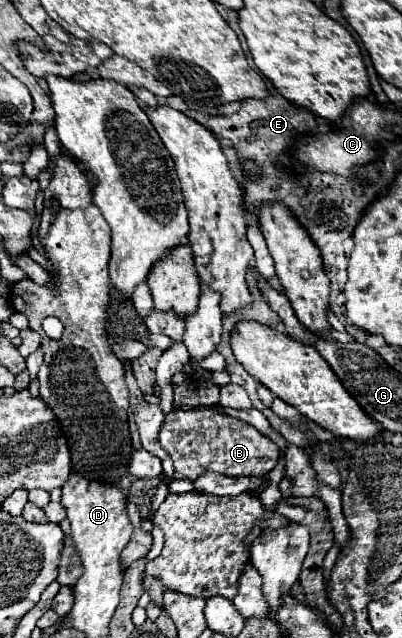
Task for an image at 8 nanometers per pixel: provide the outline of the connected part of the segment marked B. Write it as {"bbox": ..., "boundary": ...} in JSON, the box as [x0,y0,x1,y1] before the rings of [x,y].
{"bbox":[158,407,278,481],"boundary":[[[214,407],[170,411],[162,423],[158,441],[174,461],[174,479],[194,481],[194,477],[208,471],[232,477],[258,475],[270,473],[278,463],[278,445],[272,439],[264,437],[240,419],[216,413]]]}

